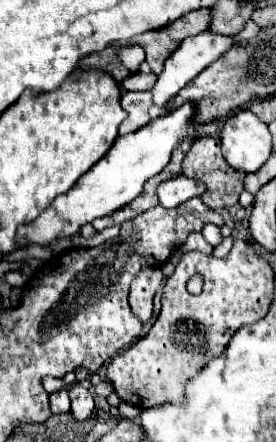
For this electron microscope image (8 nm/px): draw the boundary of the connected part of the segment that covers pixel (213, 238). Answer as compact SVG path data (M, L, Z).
M206 224L206 226L202 228L202 234L204 234L204 238L206 238L212 246L218 246L218 244L220 244L220 240L222 240L220 230L218 230L218 226L216 226L216 224Z

